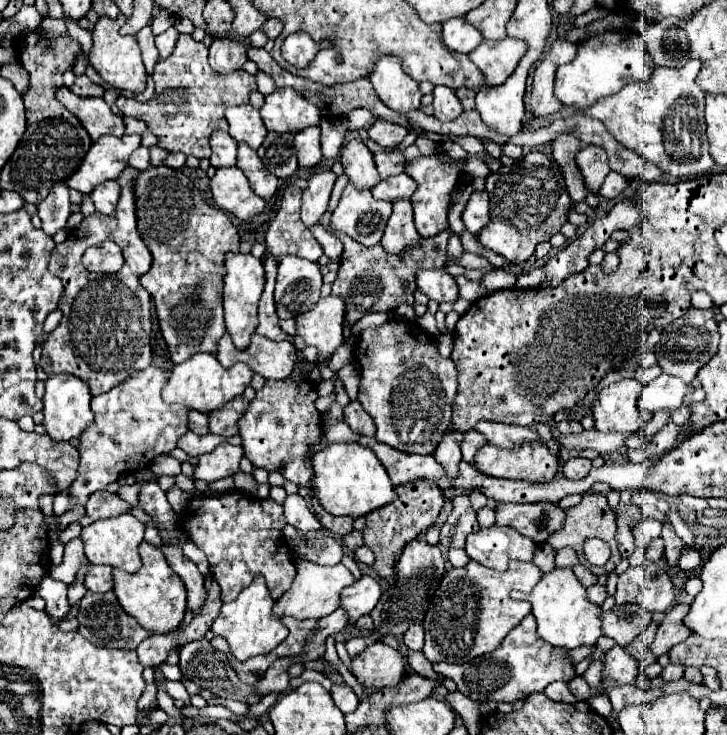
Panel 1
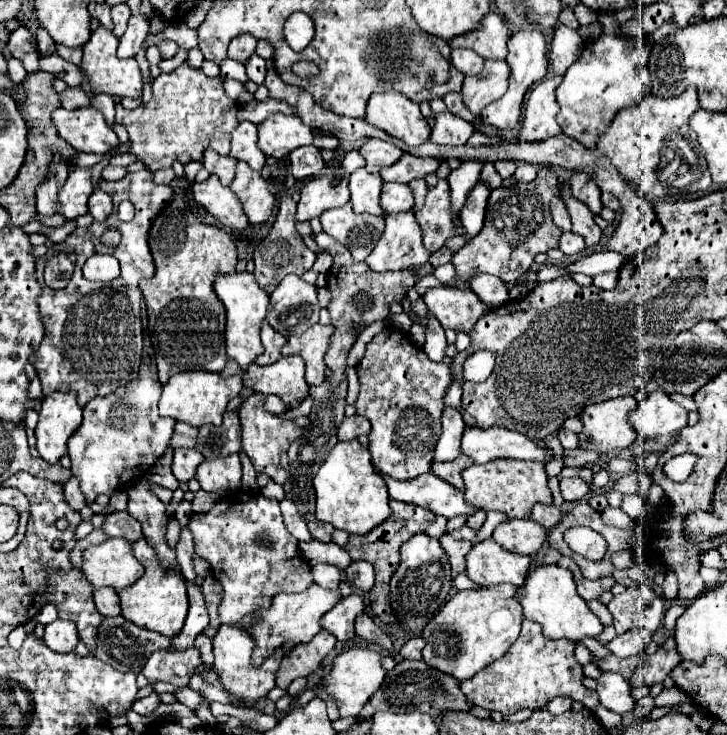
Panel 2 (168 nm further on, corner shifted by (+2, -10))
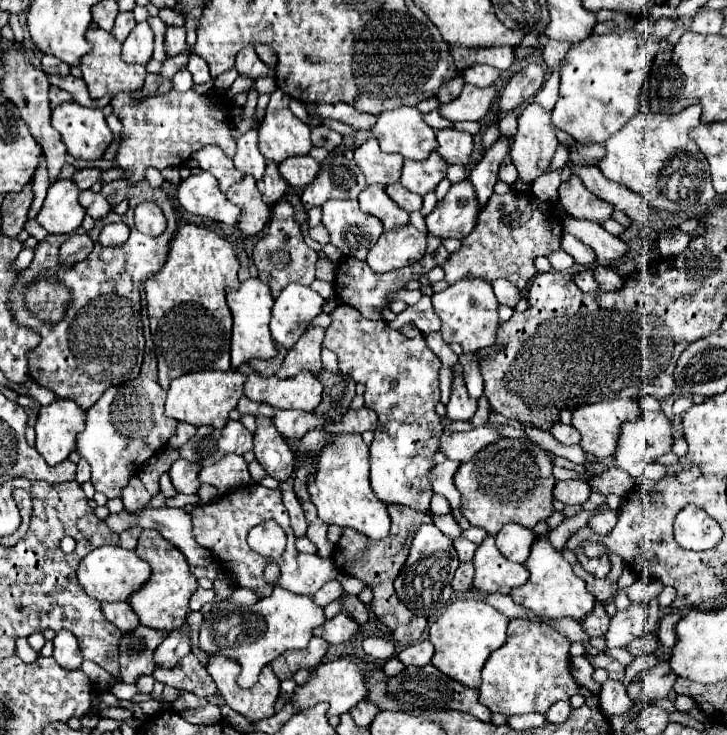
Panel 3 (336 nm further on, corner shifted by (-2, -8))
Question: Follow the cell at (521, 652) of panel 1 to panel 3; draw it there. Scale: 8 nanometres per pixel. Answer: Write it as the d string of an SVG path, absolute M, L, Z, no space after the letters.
M512 619L506 645L494 651L482 669L480 701L490 711L502 715L524 715L530 711L546 713L556 701L568 701L580 691L570 673L570 641L542 621Z

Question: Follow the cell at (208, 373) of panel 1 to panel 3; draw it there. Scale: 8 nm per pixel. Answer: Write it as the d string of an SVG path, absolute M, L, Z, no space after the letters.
M198 371L188 373L170 383L164 413L176 421L186 421L190 425L212 425L222 429L228 423L228 413L236 407L242 397L242 387L246 383L246 375L240 371Z

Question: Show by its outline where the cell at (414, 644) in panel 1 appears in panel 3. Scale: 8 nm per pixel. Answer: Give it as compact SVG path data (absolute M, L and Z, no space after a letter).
M420 639L420 641L416 641L414 645L408 645L404 651L400 651L398 659L400 659L406 667L408 667L408 665L424 667L424 665L430 663L432 653L434 653L434 645L432 645L428 639Z

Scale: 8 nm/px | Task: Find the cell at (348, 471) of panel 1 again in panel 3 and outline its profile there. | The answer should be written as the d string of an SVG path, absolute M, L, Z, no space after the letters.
M336 435L316 465L316 475L310 481L310 497L318 509L318 517L328 525L352 527L370 539L382 539L390 531L388 507L378 501L368 481L368 445L360 435Z

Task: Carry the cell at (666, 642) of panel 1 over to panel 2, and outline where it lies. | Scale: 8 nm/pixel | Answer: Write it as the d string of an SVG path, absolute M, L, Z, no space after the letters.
M672 637L668 641L664 641L664 645L648 659L644 659L636 673L632 675L632 679L628 681L630 687L646 687L650 689L654 683L660 683L668 677L668 673L676 667L678 663L678 651L674 649L674 641Z

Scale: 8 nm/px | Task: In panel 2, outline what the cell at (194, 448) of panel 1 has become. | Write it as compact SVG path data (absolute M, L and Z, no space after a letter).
M176 449L174 451L174 461L172 461L172 473L178 481L184 481L188 483L194 473L196 473L196 467L202 463L202 455L198 455L198 451L194 449Z

